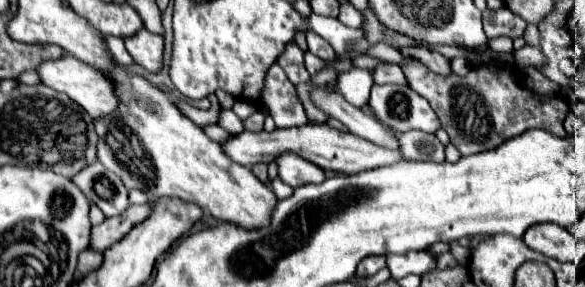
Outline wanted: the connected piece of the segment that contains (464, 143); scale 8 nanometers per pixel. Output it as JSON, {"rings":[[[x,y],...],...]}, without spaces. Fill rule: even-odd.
{"rings":[[[407,58],[401,62],[401,70],[409,86],[429,100],[431,108],[441,120],[443,130],[449,134],[451,144],[463,156],[493,150],[501,142],[525,132],[527,128],[541,128],[557,136],[565,136],[565,102],[569,100],[559,96],[539,100],[539,96],[521,82],[521,76],[515,68],[501,64],[495,66],[497,70],[491,70],[489,66],[473,66],[467,76],[457,76],[455,72],[451,72],[449,76],[439,76],[417,58]]]}

